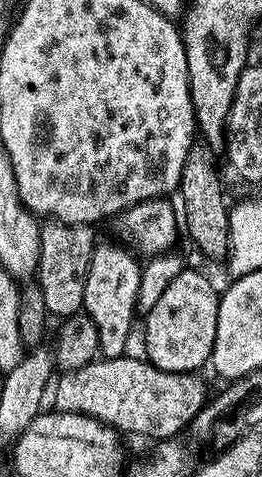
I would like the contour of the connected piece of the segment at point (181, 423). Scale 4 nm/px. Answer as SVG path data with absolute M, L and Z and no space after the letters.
M130 358L102 359L84 365L84 369L63 374L62 380L59 378L52 387L53 406L60 411L75 411L99 419L101 423L106 423L122 433L135 431L138 435L147 435L150 441L181 436L186 426L196 417L196 413L208 402L208 394L206 395L206 387L202 384L201 374L188 371L161 371L160 368L153 367L145 358Z

